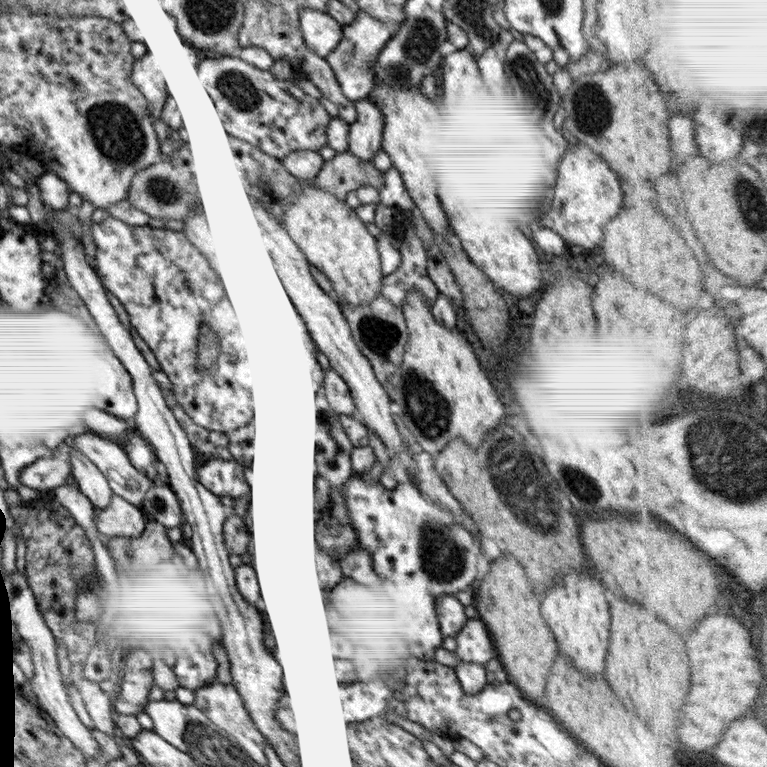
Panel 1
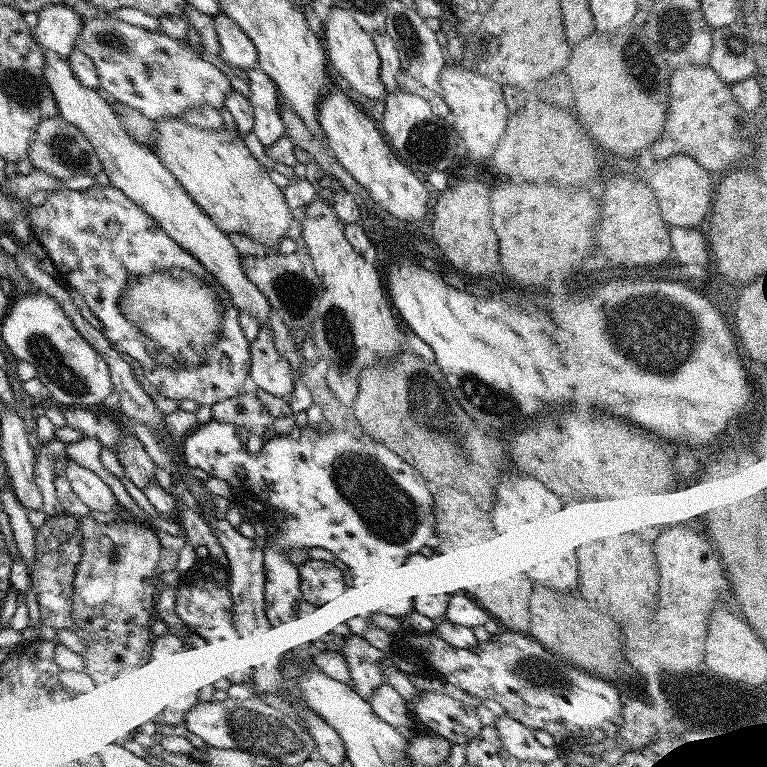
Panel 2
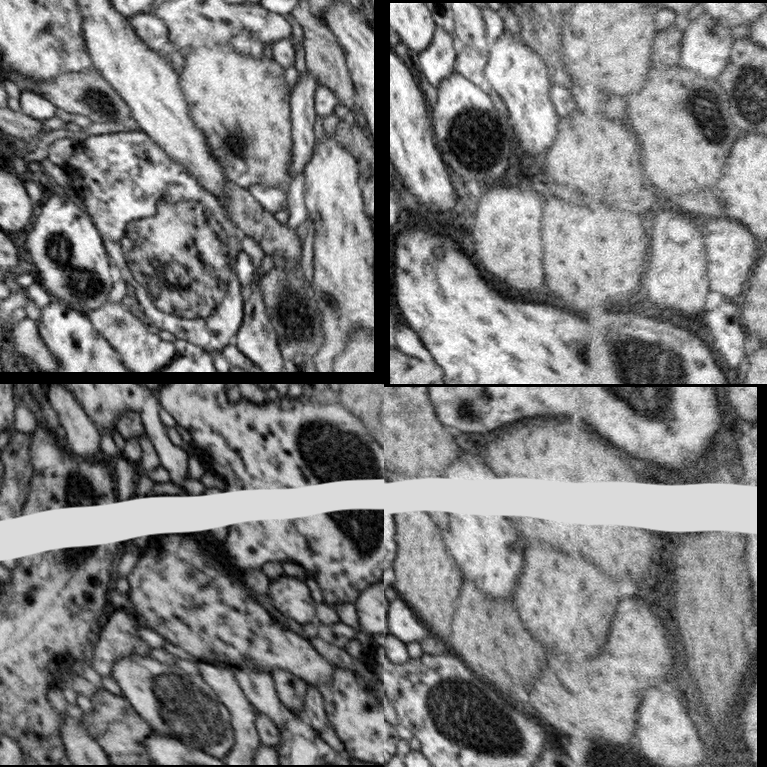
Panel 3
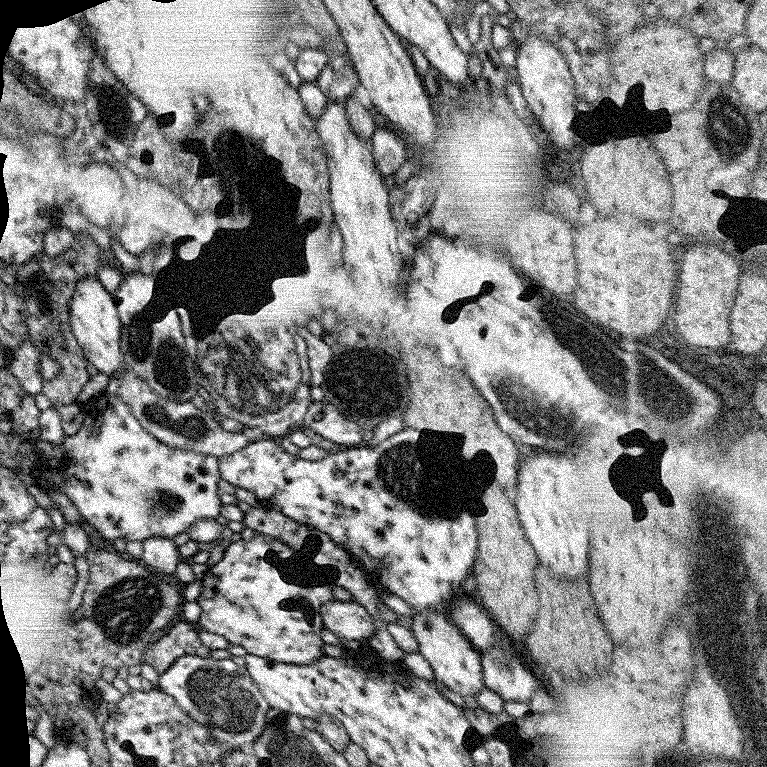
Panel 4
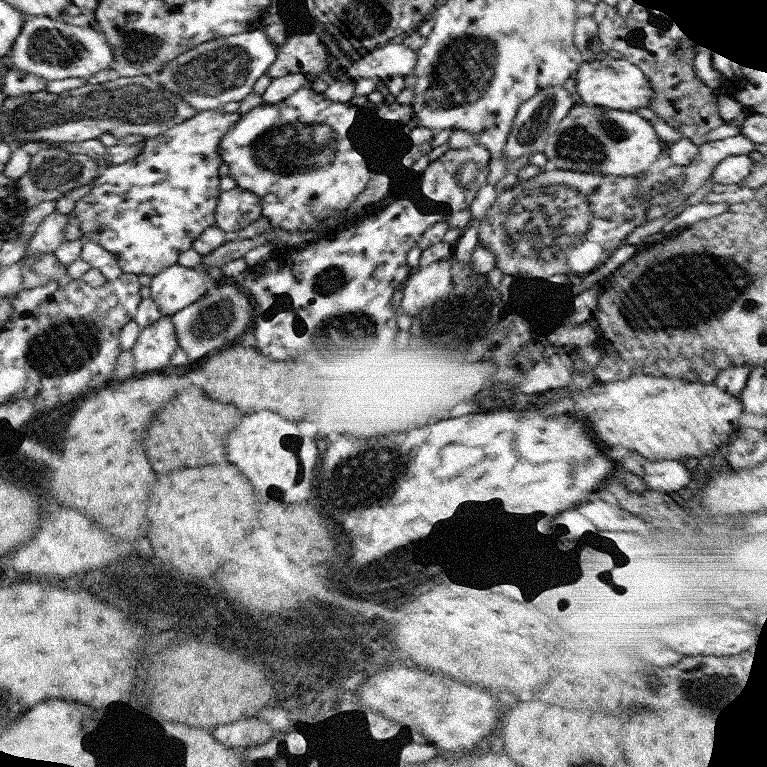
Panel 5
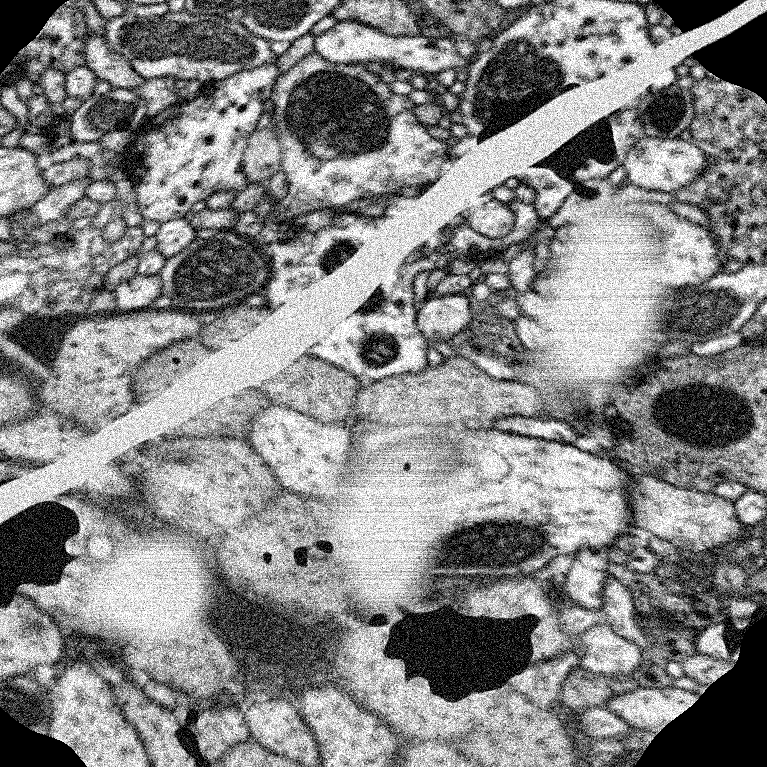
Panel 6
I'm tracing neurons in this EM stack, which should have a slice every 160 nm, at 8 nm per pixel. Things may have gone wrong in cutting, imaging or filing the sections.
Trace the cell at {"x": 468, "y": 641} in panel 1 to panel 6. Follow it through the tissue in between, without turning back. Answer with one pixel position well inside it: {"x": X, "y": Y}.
{"x": 137, "y": 292}

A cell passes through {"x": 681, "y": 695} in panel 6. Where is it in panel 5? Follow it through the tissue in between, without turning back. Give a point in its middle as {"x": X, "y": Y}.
{"x": 710, "y": 635}

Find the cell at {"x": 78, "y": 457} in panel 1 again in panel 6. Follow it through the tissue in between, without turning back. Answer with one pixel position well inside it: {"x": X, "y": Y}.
{"x": 349, "y": 41}

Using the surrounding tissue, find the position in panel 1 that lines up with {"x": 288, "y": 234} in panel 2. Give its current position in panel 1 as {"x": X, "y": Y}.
{"x": 367, "y": 269}

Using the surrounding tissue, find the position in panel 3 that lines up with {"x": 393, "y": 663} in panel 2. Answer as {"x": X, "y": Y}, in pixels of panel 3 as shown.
{"x": 337, "y": 678}

